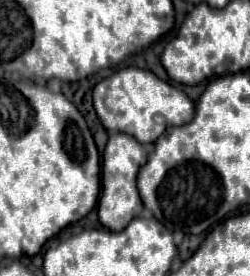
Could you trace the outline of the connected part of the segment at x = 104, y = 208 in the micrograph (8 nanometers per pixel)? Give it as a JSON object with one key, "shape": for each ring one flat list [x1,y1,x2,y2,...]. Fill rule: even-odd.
{"shape":[[116,133,108,139,108,145,104,149,104,161,102,161,102,195,98,203,98,217,100,223,112,231,124,229,128,221,132,221,142,211,142,199,138,195,136,179,140,167,148,161,148,151,126,133]]}

